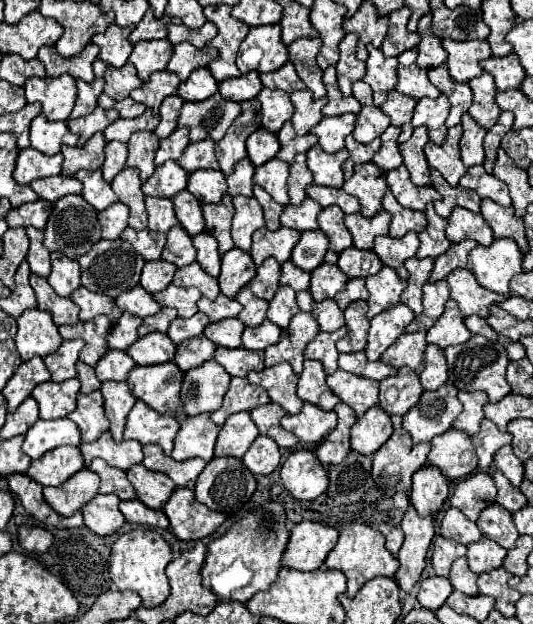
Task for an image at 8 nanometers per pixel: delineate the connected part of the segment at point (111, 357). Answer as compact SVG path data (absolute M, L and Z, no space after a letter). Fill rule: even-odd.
M107 349L97 361L95 373L99 381L127 381L131 365L135 365L135 361L125 351Z

